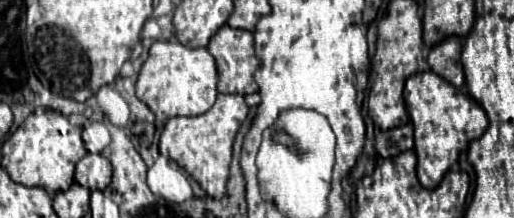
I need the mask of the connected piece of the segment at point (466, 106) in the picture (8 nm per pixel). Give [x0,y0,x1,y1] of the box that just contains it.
[404,71,488,189]

